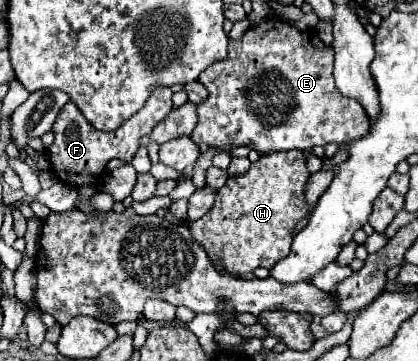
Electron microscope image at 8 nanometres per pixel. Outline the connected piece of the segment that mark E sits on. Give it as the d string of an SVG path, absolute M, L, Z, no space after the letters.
M278 17L250 27L242 39L230 41L228 57L224 61L210 65L200 75L198 81L208 89L208 97L196 109L198 125L194 127L190 139L200 147L202 153L208 149L230 151L234 147L246 145L262 155L270 155L290 149L310 151L314 145L346 143L366 135L366 129L370 129L368 115L358 101L344 97L338 91L332 77L332 63L334 51L320 41L316 31L300 31Z

